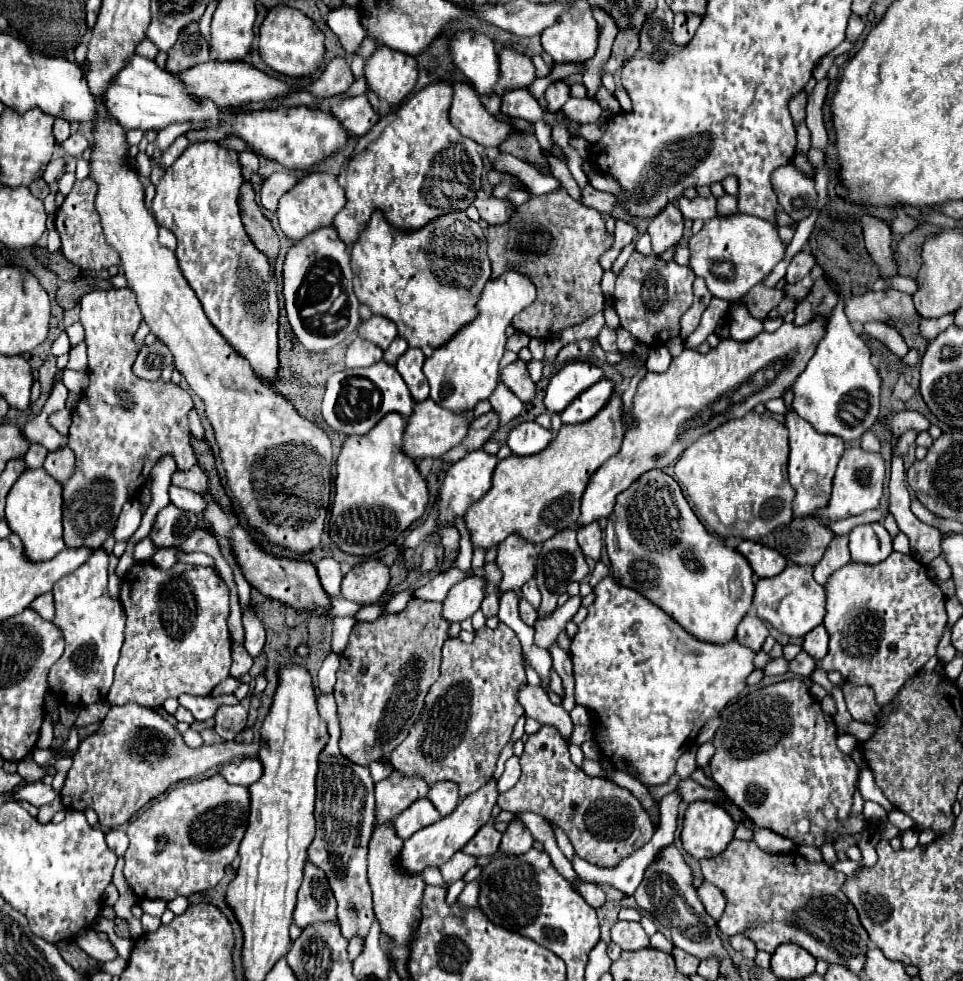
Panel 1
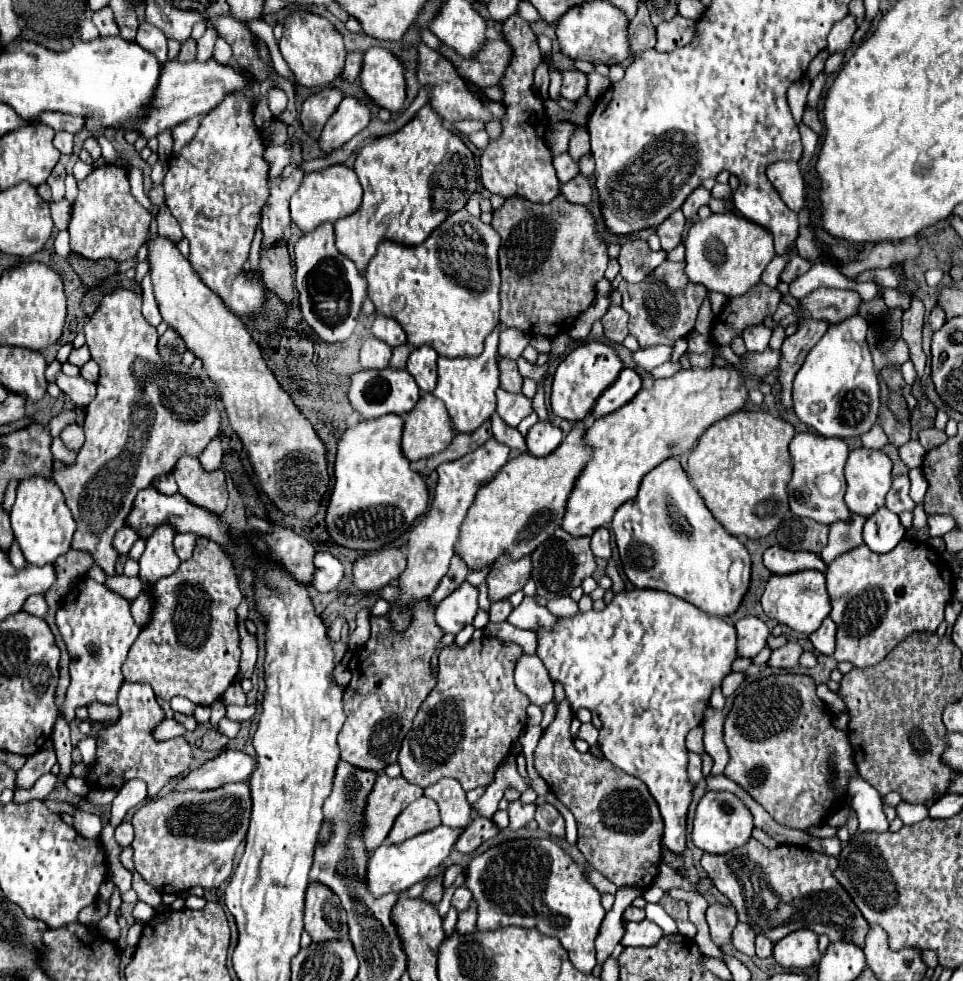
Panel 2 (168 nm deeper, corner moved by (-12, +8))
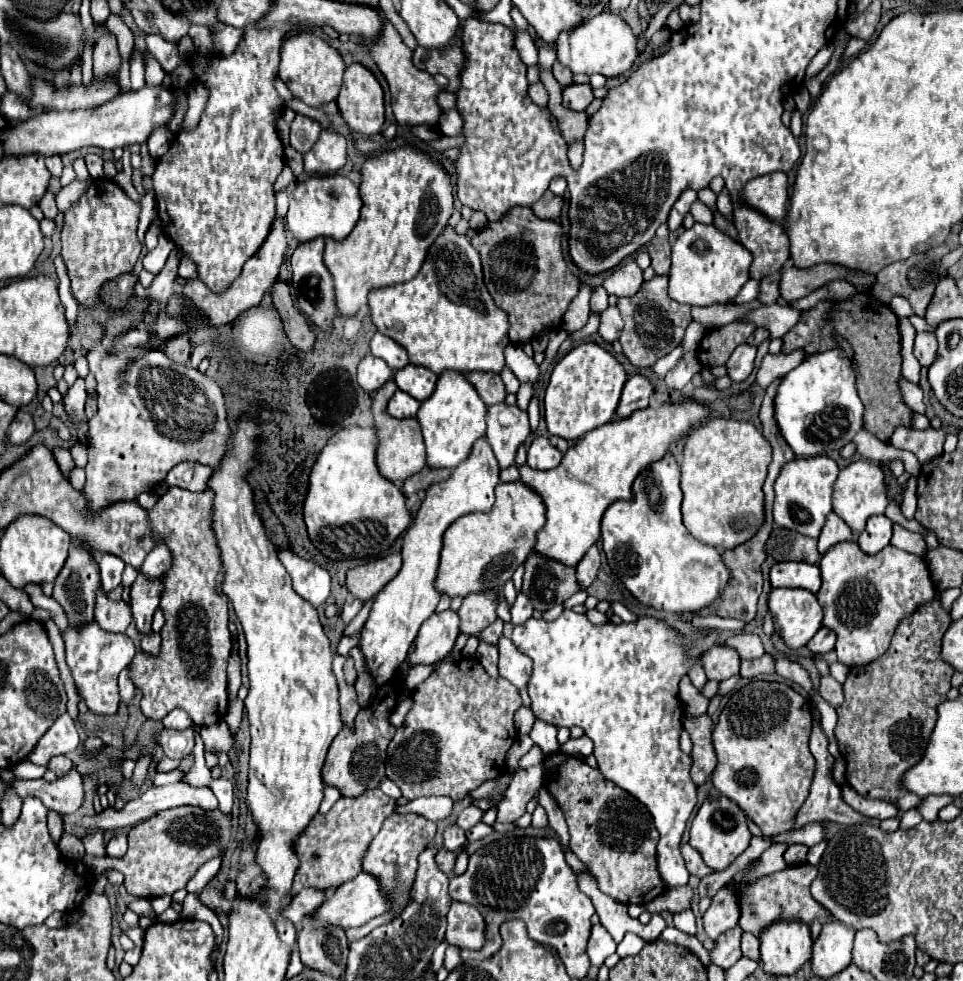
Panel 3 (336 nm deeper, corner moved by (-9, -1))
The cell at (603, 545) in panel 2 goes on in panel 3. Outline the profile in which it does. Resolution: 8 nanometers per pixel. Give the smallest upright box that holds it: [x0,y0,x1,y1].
[576,546,600,590]

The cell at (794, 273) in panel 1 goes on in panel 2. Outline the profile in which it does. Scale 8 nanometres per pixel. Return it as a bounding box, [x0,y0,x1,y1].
[781,253,811,283]

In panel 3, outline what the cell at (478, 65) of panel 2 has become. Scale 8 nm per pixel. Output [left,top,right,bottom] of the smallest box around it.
[412,46,464,92]

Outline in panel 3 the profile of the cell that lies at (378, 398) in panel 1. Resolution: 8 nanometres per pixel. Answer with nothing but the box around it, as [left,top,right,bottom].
[388,390,420,418]

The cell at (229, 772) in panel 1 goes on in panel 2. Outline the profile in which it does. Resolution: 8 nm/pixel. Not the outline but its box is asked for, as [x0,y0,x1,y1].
[175,749,257,791]

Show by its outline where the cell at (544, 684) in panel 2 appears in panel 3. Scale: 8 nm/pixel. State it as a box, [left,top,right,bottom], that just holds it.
[496,636,532,688]

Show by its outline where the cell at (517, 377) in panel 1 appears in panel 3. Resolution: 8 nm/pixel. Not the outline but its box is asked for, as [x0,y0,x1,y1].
[464,372,506,406]

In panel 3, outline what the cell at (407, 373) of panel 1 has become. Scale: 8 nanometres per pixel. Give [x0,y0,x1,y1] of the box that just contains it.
[394,364,438,402]

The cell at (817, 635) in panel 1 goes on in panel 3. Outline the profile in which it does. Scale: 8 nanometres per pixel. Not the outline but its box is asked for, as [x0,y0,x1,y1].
[806,628,836,654]

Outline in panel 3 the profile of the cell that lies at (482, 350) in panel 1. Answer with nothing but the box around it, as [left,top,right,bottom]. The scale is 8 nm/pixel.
[416,370,486,470]

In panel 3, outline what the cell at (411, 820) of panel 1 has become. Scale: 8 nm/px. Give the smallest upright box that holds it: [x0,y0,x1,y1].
[362,814,436,918]

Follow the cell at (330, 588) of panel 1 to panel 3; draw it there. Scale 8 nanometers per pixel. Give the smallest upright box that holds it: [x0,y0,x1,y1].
[278,550,330,608]

